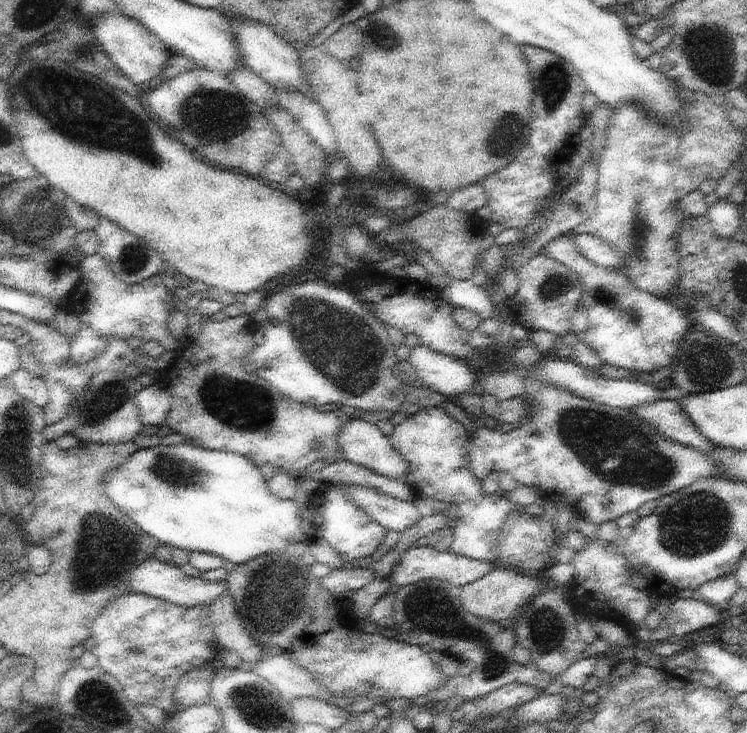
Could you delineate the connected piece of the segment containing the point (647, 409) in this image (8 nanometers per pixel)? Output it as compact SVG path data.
M656 400L650 404L630 408L630 412L634 412L640 420L644 420L652 428L656 428L656 432L660 432L662 436L666 436L672 442L691 446L704 454L710 454L710 452L714 452L714 448L717 448L706 436L700 434L700 430L696 428L695 424L692 424L692 420L688 418L688 414L684 412L679 401Z

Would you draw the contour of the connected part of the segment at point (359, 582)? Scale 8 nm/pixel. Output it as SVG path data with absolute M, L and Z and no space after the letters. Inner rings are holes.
M347 565L338 570L332 570L326 578L322 578L320 588L328 590L330 594L337 596L346 590L358 590L372 582L373 568L356 567Z

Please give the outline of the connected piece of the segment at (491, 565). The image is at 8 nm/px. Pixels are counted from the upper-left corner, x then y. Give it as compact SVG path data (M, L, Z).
M429 545L414 547L402 556L402 560L400 560L398 566L394 566L394 570L392 570L392 585L393 588L397 589L420 580L440 579L446 580L446 582L450 582L454 586L463 587L469 582L484 578L484 576L498 566L500 566L499 563L478 560L470 558L470 556L460 556L460 554L450 551L440 552Z

